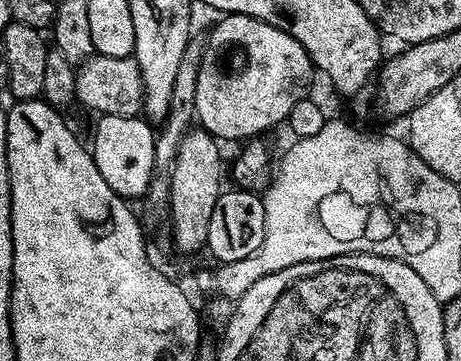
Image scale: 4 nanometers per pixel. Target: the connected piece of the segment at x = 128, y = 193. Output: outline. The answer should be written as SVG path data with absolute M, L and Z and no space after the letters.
M108 114L99 116L95 121L94 141L90 143L90 150L99 173L110 189L126 201L147 196L149 185L156 177L153 126L145 118L134 115Z

